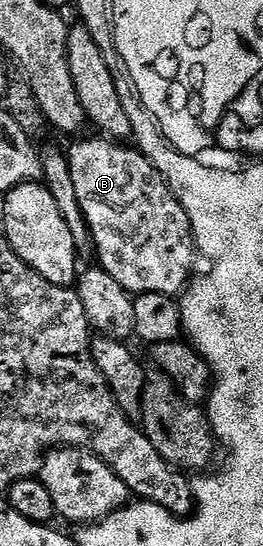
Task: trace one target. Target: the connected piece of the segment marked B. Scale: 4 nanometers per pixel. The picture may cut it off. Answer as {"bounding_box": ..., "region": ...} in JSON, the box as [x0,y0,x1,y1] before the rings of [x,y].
{"bounding_box":[66,138,197,297],"region":[[[110,138],[98,139],[83,140],[66,153],[74,189],[77,190],[77,200],[84,212],[88,230],[91,231],[94,251],[99,251],[98,267],[113,274],[113,278],[121,282],[126,292],[156,292],[178,297],[192,279],[191,267],[195,264],[195,255],[197,256],[195,235],[189,214],[185,214],[185,206],[175,197],[167,179],[138,147]]]}

